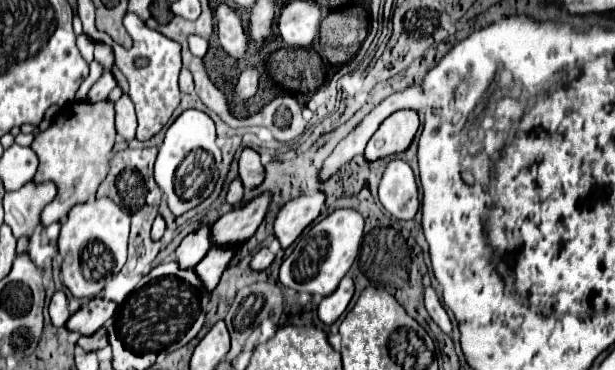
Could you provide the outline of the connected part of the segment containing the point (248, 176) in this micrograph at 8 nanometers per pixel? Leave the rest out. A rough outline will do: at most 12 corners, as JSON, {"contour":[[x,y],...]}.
{"contour":[[244,148],[238,160],[244,188],[264,180],[260,154]]}

